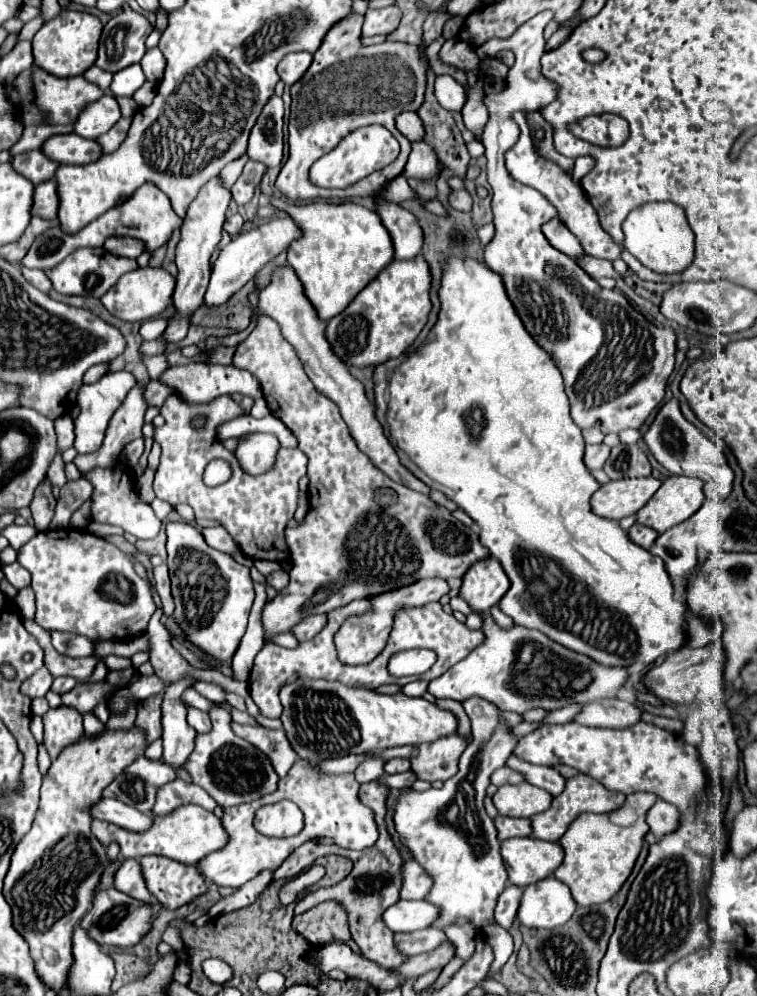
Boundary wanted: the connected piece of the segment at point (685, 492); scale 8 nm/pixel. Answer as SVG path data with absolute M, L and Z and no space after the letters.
M670 475L664 479L654 497L636 513L636 519L658 533L664 533L694 515L702 503L704 491L700 479Z

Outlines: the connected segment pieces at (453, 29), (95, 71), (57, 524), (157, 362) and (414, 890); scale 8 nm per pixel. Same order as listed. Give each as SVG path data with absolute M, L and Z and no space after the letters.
M450 17L448 21L446 21L446 25L444 25L444 37L446 39L452 39L452 37L456 37L456 33L458 33L458 29L460 29L460 25L464 22L464 17Z
M92 65L92 67L84 73L84 77L88 77L88 81L94 83L96 87L100 87L100 89L108 89L110 83L112 83L112 73L106 73L106 71L98 69L96 65Z
M80 477L78 481L68 481L60 489L60 501L56 505L56 515L52 517L50 529L62 529L70 525L70 515L92 495L92 483Z
M142 355L142 363L146 365L150 379L158 379L168 369L164 355Z
M406 861L402 869L404 885L400 891L402 899L424 899L428 895L428 889L432 889L432 877L424 873L424 867L418 865L418 861Z

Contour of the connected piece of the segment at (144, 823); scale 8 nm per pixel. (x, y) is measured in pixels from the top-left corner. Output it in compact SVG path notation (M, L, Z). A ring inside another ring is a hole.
M100 799L100 803L92 809L92 817L120 825L122 829L130 829L132 833L148 831L154 821L150 815L144 815L138 809L132 809L130 805L124 805L116 799Z

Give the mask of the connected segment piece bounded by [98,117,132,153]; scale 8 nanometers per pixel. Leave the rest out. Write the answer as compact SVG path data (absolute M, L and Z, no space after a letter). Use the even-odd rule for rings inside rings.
M122 117L108 133L104 133L102 137L98 137L98 143L102 145L104 153L112 153L120 147L120 143L126 139L128 135L128 129L130 129L130 123L132 123L132 117Z

